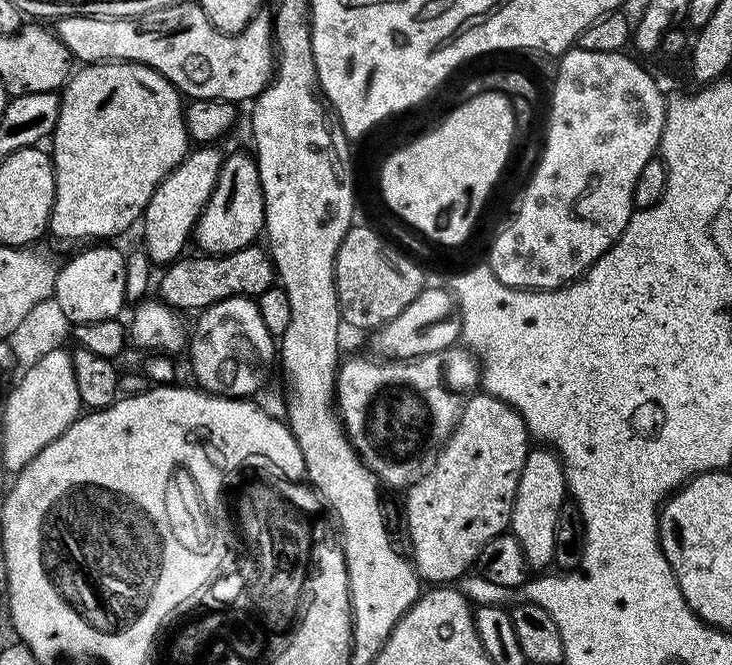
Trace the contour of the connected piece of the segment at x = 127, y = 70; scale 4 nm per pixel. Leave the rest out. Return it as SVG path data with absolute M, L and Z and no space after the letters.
M105 62L103 64L86 64L77 67L69 75L67 83L64 84L59 93L60 109L58 110L58 122L50 137L50 155L52 157L52 169L56 179L56 193L54 194L54 206L52 217L48 220L48 232L56 235L60 240L88 240L84 242L104 242L107 236L116 236L124 232L132 223L134 225L143 217L147 204L155 192L155 188L163 182L174 169L183 162L190 151L190 141L186 122L184 121L185 101L178 89L171 84L161 72L155 72L147 68L145 64L134 64L131 62Z

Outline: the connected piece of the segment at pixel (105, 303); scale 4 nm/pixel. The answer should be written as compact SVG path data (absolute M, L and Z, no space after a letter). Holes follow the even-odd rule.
M88 246L85 252L77 254L73 260L63 261L62 267L56 273L56 290L54 297L61 306L66 318L73 325L93 324L99 320L114 320L126 307L126 256L116 248L108 246ZM72 272L84 276L88 272L88 300L82 293L76 292L76 280Z

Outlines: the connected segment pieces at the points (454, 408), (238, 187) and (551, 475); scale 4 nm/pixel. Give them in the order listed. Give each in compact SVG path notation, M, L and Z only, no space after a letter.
M460 346L421 356L419 360L371 359L356 356L353 360L345 359L339 365L334 404L348 434L348 441L360 455L361 463L381 485L389 484L392 488L407 490L424 474L434 450L439 449L452 433L466 397L477 387L480 378L478 361L471 352Z
M232 152L223 157L217 182L209 196L208 204L196 221L194 244L201 253L225 256L255 245L264 232L264 195L262 178L258 174L255 155Z
M547 446L531 449L518 478L518 490L512 507L510 531L518 538L528 559L529 569L544 568L556 552L556 523L560 520L560 507L566 501L568 483L560 457Z

